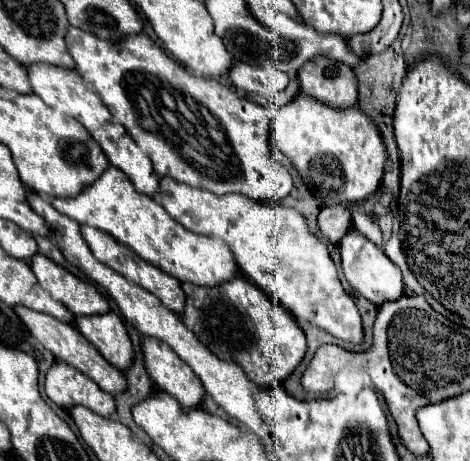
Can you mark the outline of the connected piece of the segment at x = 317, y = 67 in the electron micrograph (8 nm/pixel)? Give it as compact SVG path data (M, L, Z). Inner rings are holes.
M315 56L299 70L301 90L317 100L335 106L347 108L357 104L357 84L353 70L337 60Z

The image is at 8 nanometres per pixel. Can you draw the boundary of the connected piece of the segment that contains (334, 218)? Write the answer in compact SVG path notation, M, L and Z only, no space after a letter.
M333 204L325 206L319 212L319 230L333 242L337 244L349 230L351 230L351 212L343 204Z

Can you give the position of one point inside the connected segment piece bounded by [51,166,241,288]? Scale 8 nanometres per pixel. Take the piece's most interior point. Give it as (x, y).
(111, 204)

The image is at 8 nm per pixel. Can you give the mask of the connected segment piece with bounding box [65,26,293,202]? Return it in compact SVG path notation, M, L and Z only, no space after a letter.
M71 26L65 42L81 78L139 142L159 176L171 176L217 196L235 192L253 200L279 202L291 192L289 170L271 158L267 142L271 118L263 106L241 98L217 80L193 76L145 34L113 44Z

